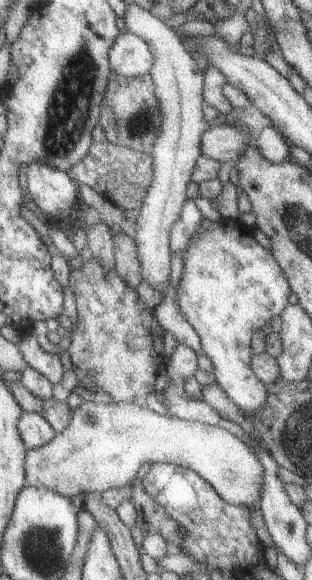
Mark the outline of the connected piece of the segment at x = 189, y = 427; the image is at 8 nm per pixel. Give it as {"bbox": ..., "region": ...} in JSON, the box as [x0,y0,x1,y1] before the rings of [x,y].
{"bbox":[26,400,266,509],"region":[[[83,400],[73,412],[72,423],[47,446],[30,449],[26,460],[27,487],[44,488],[58,492],[68,498],[76,498],[83,493],[105,492],[114,488],[131,486],[146,463],[175,463],[186,466],[204,477],[218,493],[232,504],[242,504],[257,509],[262,502],[266,468],[260,457],[244,440],[236,434],[204,422],[164,416],[148,407],[128,402],[94,402]]]}

